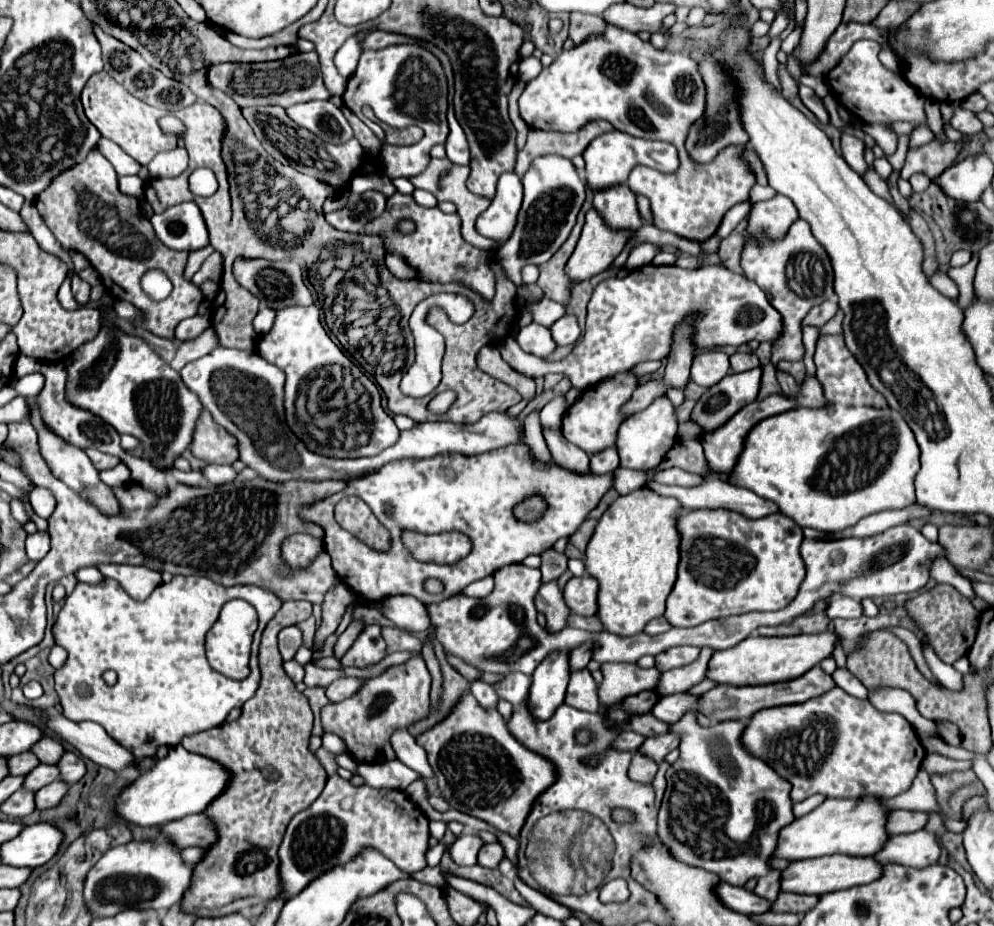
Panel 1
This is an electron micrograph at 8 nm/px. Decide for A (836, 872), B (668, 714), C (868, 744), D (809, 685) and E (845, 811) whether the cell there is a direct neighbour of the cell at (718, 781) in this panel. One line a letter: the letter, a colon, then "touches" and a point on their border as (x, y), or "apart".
A: touches (780, 881)
B: touches (682, 716)
C: touches (767, 764)
D: touches (730, 719)
E: touches (779, 835)

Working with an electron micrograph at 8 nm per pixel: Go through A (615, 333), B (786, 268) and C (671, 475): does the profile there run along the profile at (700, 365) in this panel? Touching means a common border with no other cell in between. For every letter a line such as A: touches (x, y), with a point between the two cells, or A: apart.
A: touches (710, 349)
B: apart
C: apart

